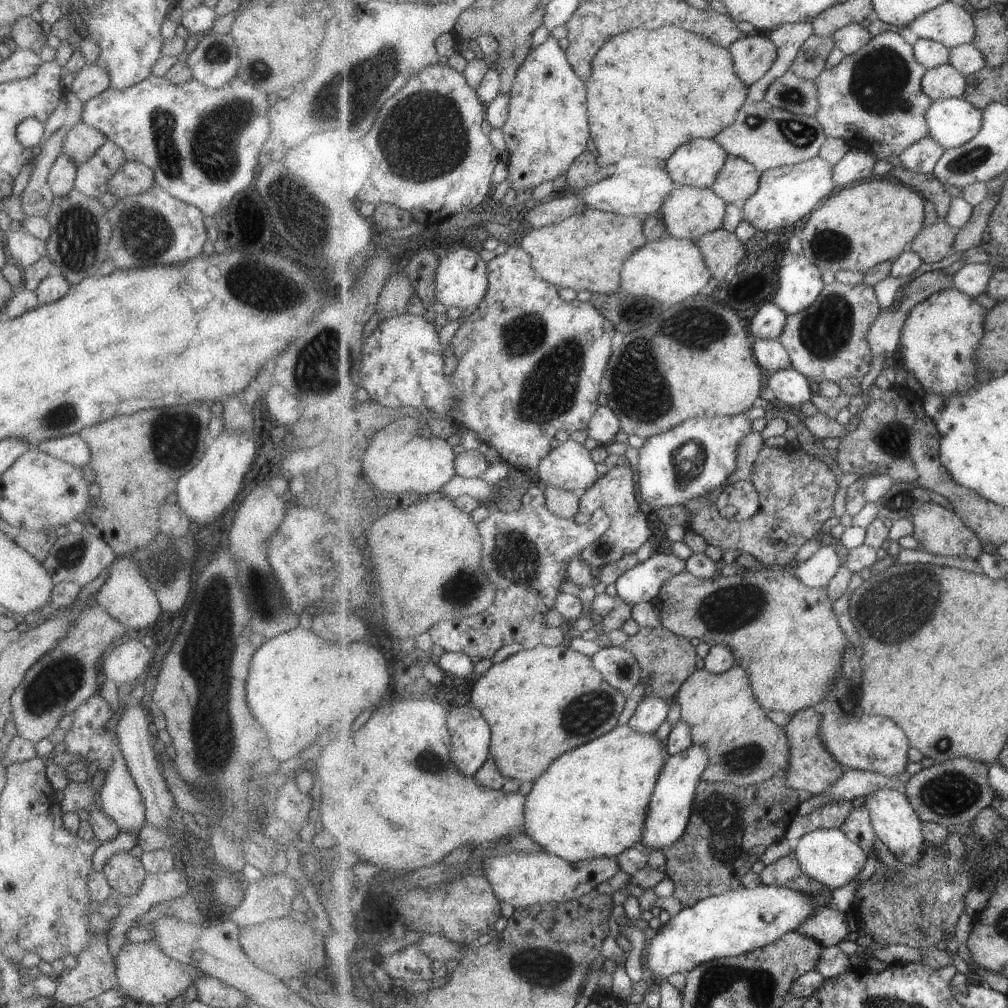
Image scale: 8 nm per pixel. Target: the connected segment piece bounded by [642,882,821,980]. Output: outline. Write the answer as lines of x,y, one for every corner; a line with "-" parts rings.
763,882
718,893
700,900
695,906
684,908
661,926
648,941
643,964
661,980
675,972
689,972
706,961
758,951
796,931
820,908
818,897

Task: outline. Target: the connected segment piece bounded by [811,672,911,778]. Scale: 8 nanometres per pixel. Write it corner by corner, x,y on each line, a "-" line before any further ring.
841,672
830,685
824,700
813,704
822,717
819,737
830,754
843,766
844,770
858,769
870,771
888,778
898,778
905,773
909,763
910,738
893,720
882,715
869,715
860,707
859,686

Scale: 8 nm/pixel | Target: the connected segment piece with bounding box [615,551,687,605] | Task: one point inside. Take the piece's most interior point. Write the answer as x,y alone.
641,584

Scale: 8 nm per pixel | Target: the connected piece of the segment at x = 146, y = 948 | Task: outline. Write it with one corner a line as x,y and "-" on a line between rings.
153,939
144,943
124,943
115,958
114,968
116,984
123,990
123,994
133,1001
145,1002
151,1006
168,1004
175,996
183,994
189,984
201,974
198,968
165,956

